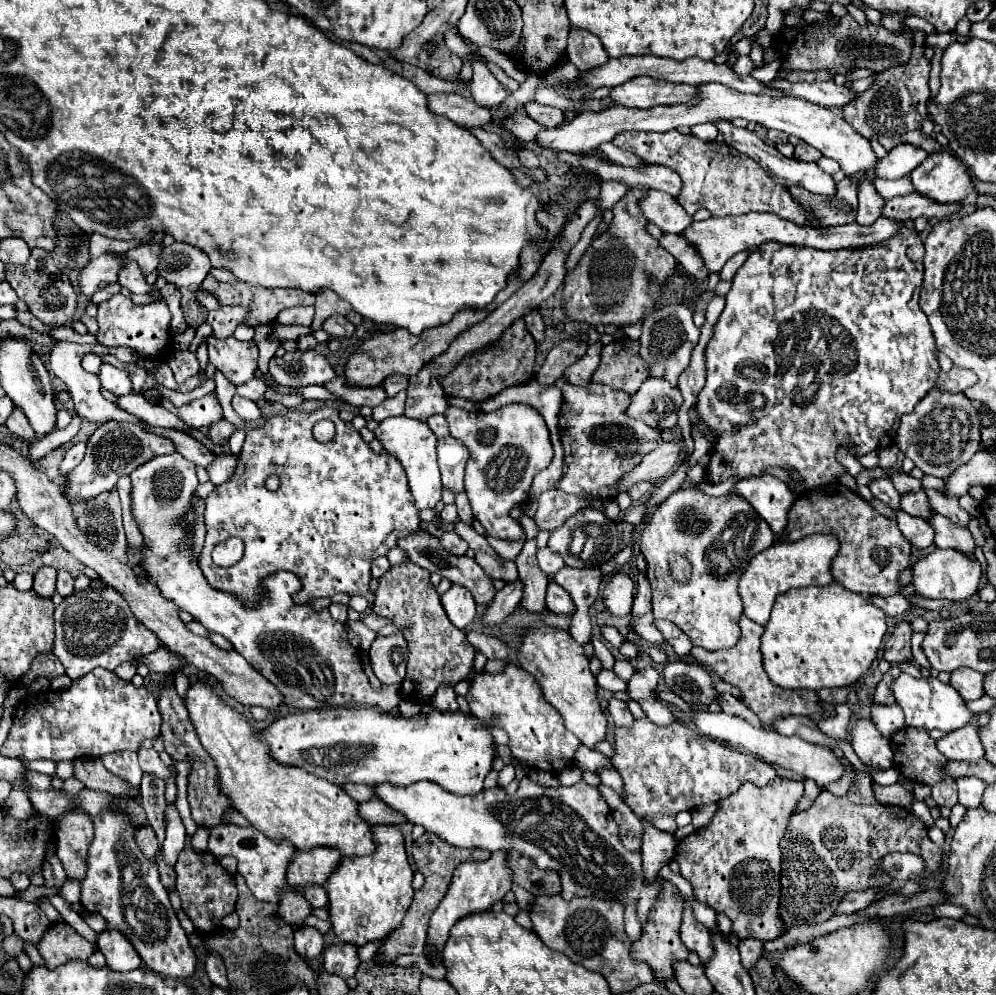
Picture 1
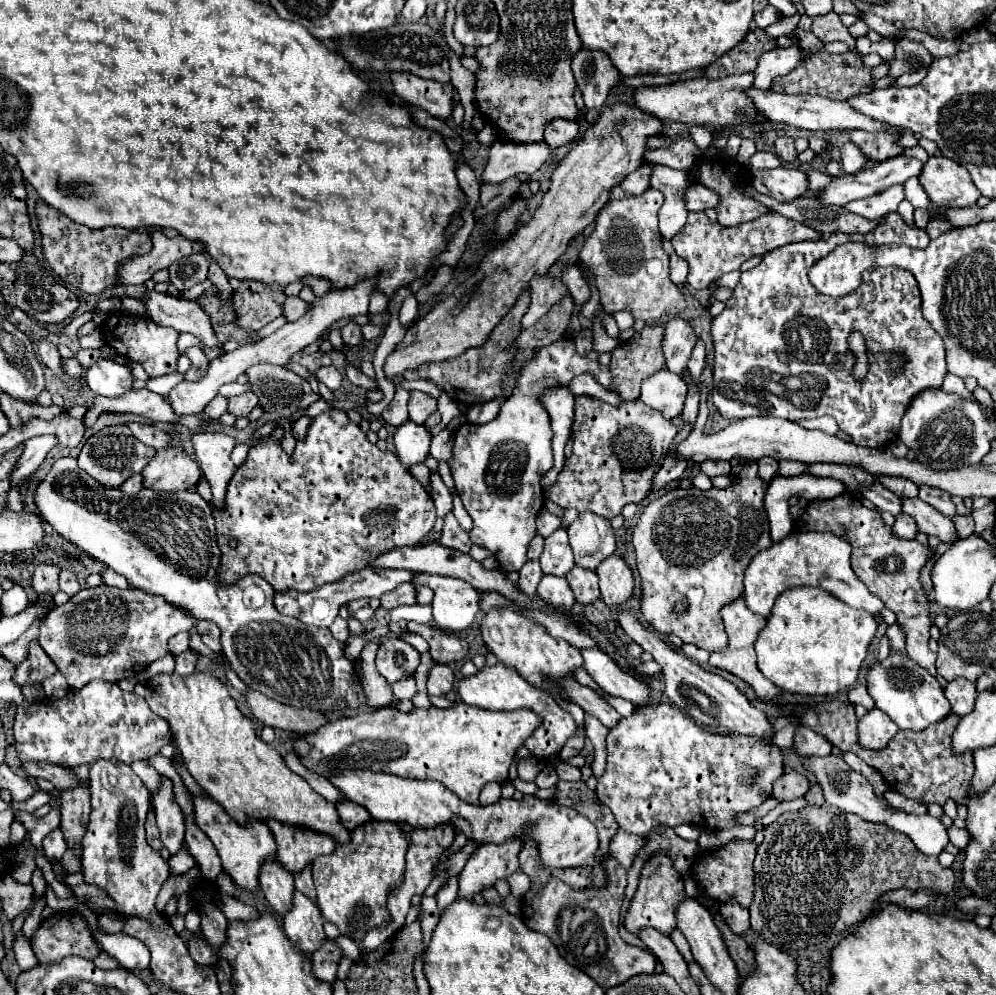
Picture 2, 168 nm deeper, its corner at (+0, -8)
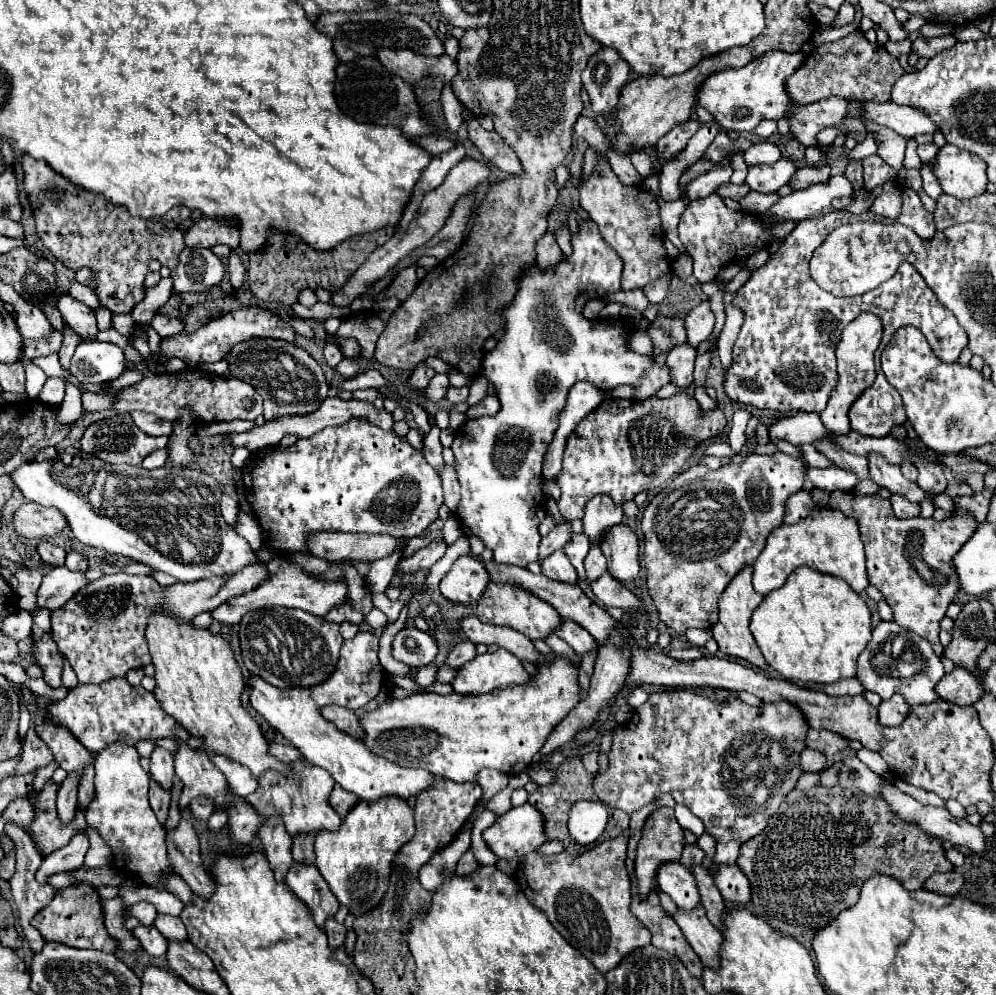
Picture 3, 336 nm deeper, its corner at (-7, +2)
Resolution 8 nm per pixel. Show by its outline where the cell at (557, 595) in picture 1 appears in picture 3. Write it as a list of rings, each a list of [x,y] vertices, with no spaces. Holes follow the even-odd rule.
[[[555,551],[553,555],[549,555],[547,559],[543,559],[541,563],[543,575],[549,579],[557,579],[561,583],[569,583],[569,585],[577,585],[577,571],[575,567],[569,563],[569,559],[563,555],[563,551]]]

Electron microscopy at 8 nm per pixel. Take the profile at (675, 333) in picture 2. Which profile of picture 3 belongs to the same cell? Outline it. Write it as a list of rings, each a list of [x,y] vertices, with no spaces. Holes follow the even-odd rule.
[[[709,303],[697,305],[687,317],[685,317],[685,331],[687,331],[687,343],[691,347],[697,347],[701,341],[709,337],[715,325],[715,315],[709,309]]]

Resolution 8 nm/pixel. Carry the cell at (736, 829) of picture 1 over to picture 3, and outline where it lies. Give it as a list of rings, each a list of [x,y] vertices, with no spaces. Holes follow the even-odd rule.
[[[803,749],[801,753],[801,771],[803,773],[819,773],[825,767],[827,759],[823,753],[813,749]]]

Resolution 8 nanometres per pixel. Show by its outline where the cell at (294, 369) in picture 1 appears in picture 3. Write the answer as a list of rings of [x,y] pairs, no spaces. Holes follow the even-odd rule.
[[[345,357],[345,359],[343,359],[339,365],[337,365],[337,373],[339,373],[339,375],[343,375],[345,379],[355,377],[355,375],[359,373],[359,365],[357,365],[357,361],[355,361],[355,359]]]

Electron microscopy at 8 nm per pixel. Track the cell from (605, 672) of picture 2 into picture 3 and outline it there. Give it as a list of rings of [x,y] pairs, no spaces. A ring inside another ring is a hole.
[[[563,621],[559,631],[555,631],[555,635],[559,635],[563,641],[567,641],[575,649],[575,653],[579,653],[579,655],[585,655],[589,651],[597,651],[595,639],[573,621]]]

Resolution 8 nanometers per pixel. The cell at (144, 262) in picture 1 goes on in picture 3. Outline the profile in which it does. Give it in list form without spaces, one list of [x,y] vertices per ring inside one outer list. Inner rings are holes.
[[[199,219],[185,231],[185,245],[187,247],[215,247],[215,245],[229,245],[231,249],[239,247],[239,231],[235,227],[227,227],[227,223],[215,223],[215,219]]]

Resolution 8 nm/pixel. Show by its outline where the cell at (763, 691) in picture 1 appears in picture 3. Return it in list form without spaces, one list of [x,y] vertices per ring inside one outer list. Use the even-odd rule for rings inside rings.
[[[745,567],[743,571],[739,571],[739,575],[729,583],[729,587],[723,591],[723,595],[719,597],[719,623],[713,627],[713,637],[719,643],[719,651],[731,657],[739,657],[749,661],[751,665],[759,667],[759,669],[767,669],[767,663],[749,631],[749,619],[753,615],[753,611],[761,605],[761,601],[765,599],[763,595],[753,591],[751,585],[751,567]]]

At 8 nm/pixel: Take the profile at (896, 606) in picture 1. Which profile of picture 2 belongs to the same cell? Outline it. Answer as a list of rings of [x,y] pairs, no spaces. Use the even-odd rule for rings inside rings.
[[[792,531],[784,541],[772,543],[766,551],[760,551],[746,569],[744,579],[744,601],[750,611],[760,613],[764,617],[770,615],[770,609],[774,605],[774,599],[788,587],[794,585],[822,585],[828,593],[842,599],[850,607],[864,609],[872,615],[880,613],[884,603],[874,597],[866,585],[856,577],[856,573],[850,567],[850,545],[836,537],[830,531],[818,533],[818,531]]]

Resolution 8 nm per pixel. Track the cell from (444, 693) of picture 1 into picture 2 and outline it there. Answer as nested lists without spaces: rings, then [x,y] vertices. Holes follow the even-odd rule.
[[[436,663],[428,673],[428,693],[446,695],[454,687],[454,673],[448,665]]]

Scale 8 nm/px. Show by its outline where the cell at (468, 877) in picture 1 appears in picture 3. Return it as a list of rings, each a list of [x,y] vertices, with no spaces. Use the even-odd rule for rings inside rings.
[[[529,803],[509,809],[483,831],[487,847],[499,859],[513,859],[521,853],[531,853],[547,837],[543,835],[543,819]]]

